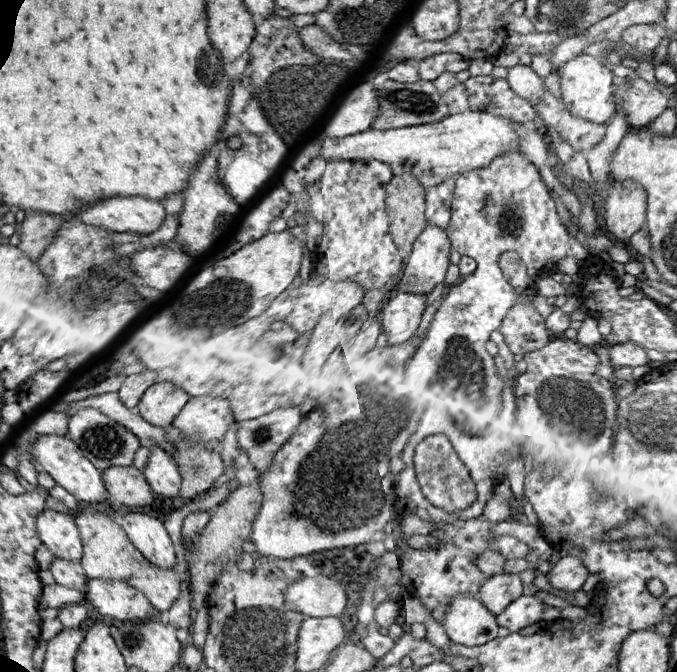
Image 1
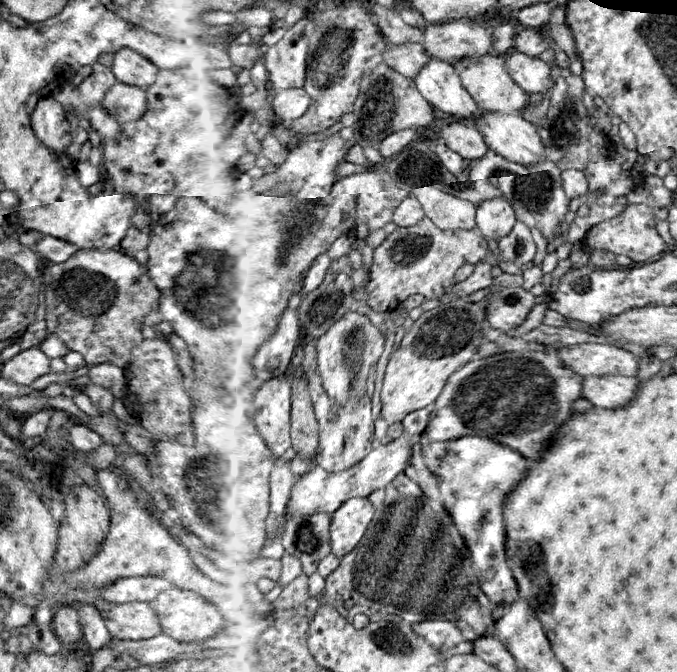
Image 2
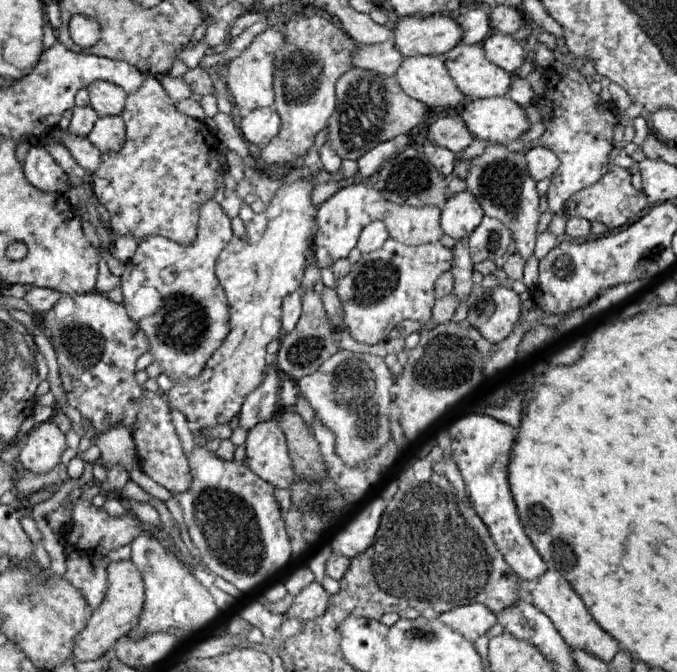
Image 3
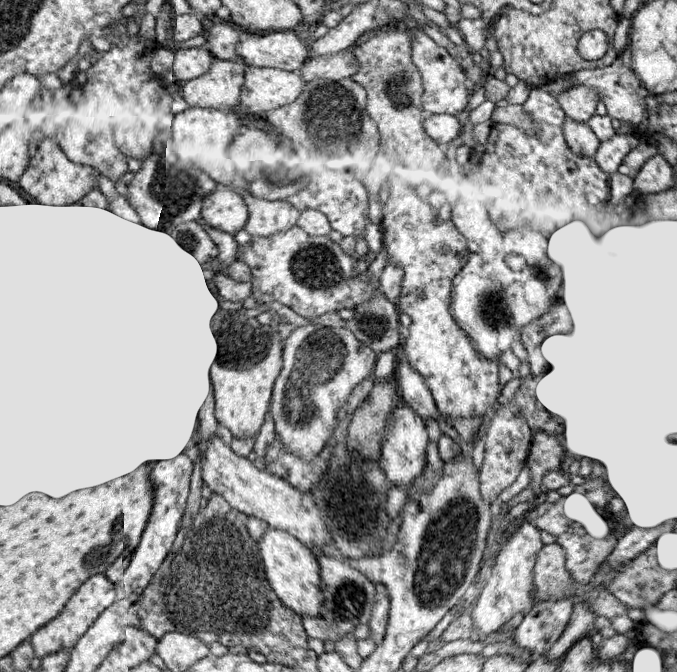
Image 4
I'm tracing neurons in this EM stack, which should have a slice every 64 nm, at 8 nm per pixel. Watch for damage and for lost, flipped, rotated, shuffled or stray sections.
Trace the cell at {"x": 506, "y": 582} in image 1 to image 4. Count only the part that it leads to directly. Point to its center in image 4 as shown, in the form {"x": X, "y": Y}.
{"x": 580, "y": 139}

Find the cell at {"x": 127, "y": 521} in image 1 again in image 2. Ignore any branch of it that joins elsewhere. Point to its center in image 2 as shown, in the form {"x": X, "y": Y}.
{"x": 439, "y": 85}

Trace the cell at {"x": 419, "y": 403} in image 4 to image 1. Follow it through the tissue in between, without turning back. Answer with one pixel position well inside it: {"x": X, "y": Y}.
{"x": 402, "y": 313}

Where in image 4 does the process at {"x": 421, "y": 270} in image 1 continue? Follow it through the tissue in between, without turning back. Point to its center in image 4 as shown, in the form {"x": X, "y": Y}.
{"x": 404, "y": 442}

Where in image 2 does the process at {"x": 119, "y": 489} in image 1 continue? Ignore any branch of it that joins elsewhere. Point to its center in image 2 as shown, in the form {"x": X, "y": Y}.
{"x": 466, "y": 143}

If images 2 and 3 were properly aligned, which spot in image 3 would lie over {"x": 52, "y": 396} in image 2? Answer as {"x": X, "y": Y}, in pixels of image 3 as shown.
{"x": 77, "y": 476}

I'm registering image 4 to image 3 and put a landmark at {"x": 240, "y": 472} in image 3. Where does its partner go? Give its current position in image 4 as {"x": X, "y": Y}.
{"x": 431, "y": 474}

